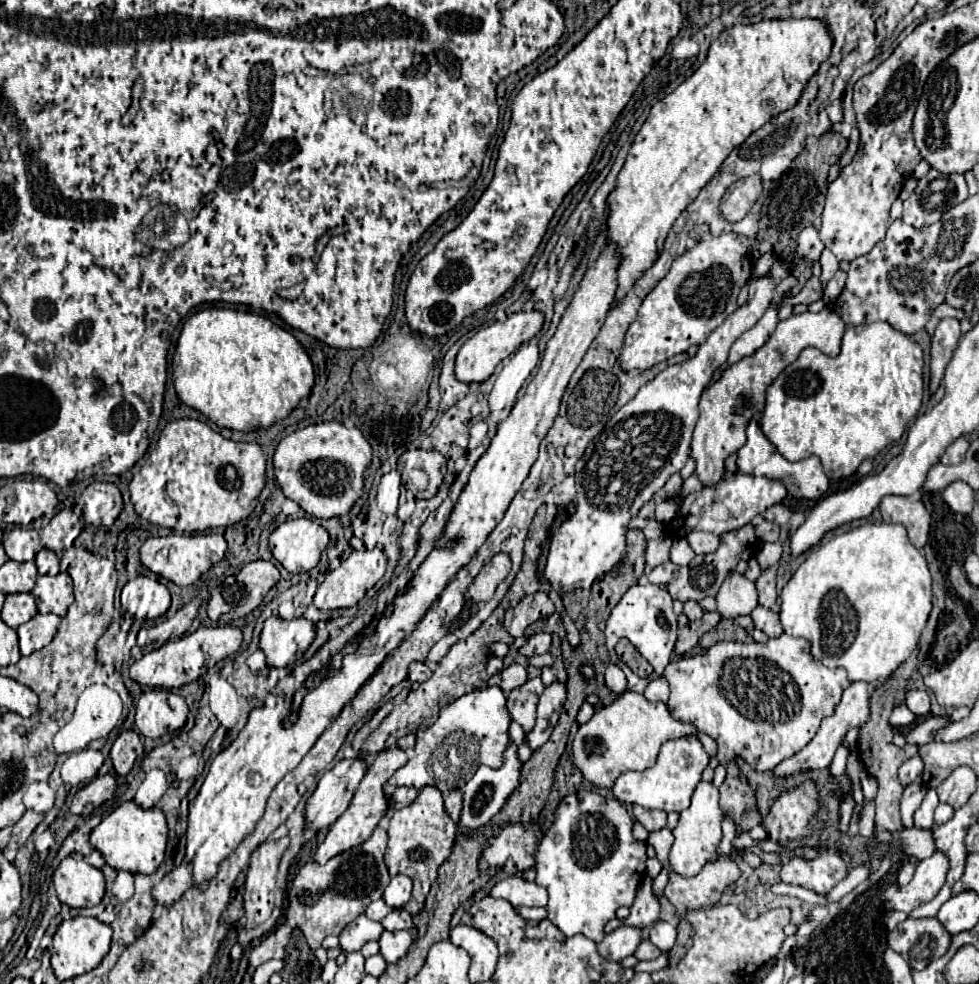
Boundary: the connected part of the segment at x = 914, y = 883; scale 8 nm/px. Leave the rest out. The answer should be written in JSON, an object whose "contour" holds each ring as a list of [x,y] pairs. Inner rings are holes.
{"contour":[[[936,851],[932,857],[918,863],[916,873],[908,885],[890,885],[882,895],[884,911],[904,911],[910,913],[922,903],[928,903],[944,885],[944,875],[948,871],[948,859]]]}

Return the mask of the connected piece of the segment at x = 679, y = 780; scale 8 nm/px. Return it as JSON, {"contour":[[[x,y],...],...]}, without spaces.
{"contour":[[[696,737],[666,741],[660,747],[654,767],[650,767],[646,771],[626,771],[616,779],[616,783],[612,787],[614,797],[620,803],[630,803],[630,805],[636,803],[646,809],[662,809],[666,813],[670,813],[670,811],[680,813],[690,807],[692,793],[694,793],[696,785],[700,783],[700,777],[708,765],[708,759],[710,759],[708,753],[704,751],[702,743]]]}

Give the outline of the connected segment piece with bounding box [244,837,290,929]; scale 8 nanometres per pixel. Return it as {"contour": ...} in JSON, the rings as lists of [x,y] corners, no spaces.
{"contour":[[[288,837],[264,841],[254,849],[250,857],[246,883],[244,883],[244,911],[248,919],[246,929],[264,923],[272,913],[276,871],[288,843],[290,843]]]}

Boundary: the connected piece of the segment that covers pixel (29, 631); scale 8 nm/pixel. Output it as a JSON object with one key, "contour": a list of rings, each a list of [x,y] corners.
{"contour":[[[38,613],[28,623],[20,625],[16,629],[18,639],[20,639],[20,653],[26,657],[26,655],[46,647],[54,639],[58,623],[60,623],[58,615],[52,615],[52,613],[42,615],[42,613]]]}

